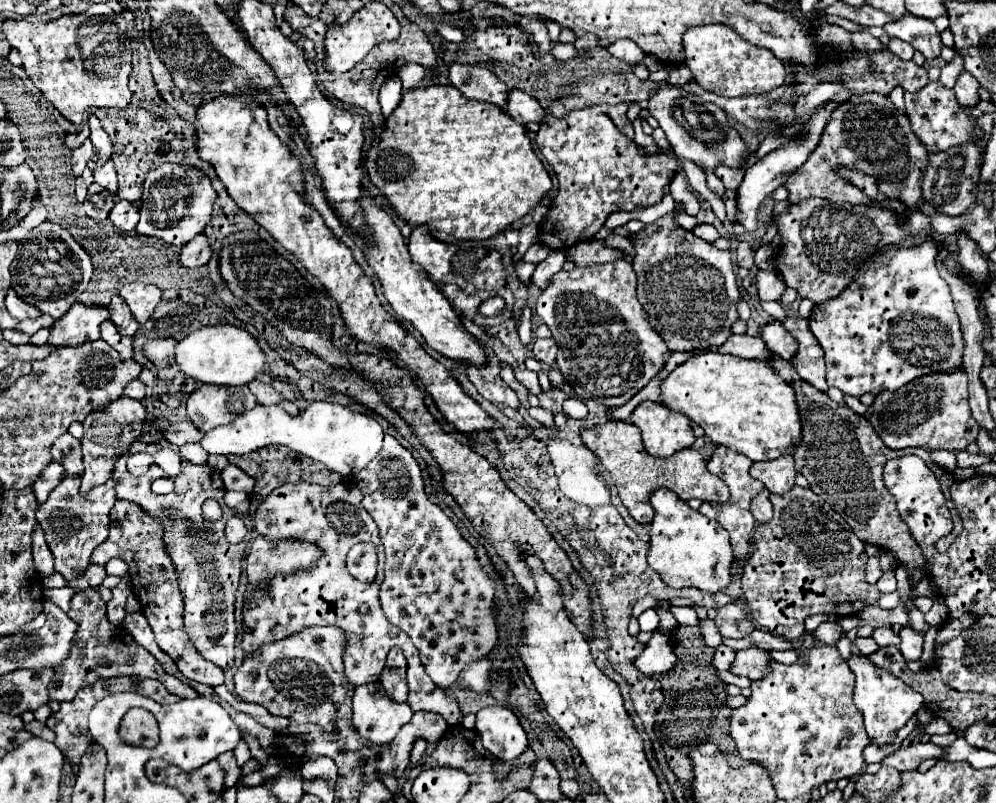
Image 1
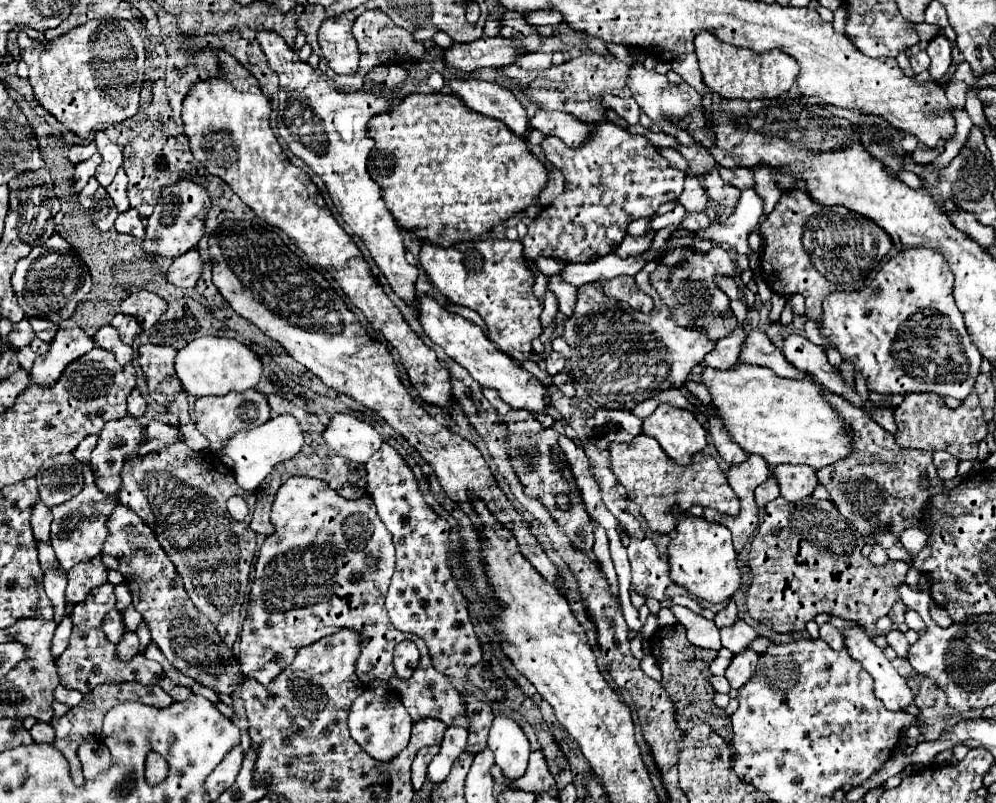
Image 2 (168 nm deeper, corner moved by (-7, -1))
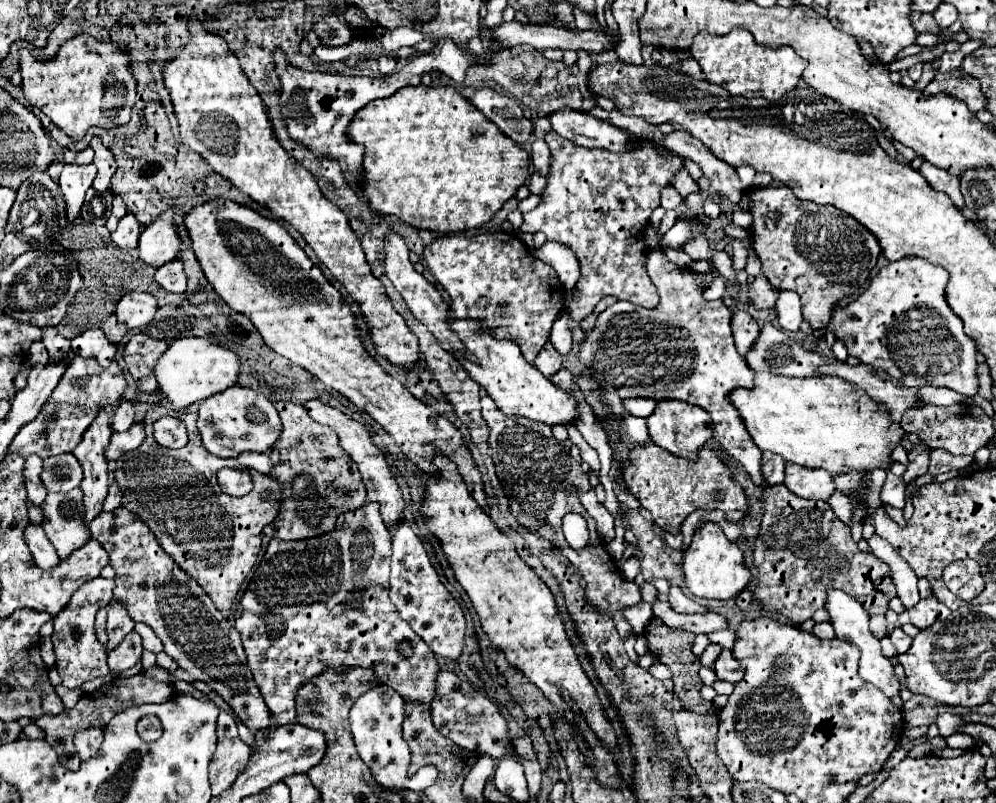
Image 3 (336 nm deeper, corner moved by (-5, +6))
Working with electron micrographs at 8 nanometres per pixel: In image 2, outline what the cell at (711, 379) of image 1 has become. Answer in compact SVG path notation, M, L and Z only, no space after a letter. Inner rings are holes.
M737 363L735 367L725 371L717 371L711 367L703 369L701 379L703 379L701 383L709 387L711 401L719 411L719 415L723 417L727 429L731 431L731 437L747 453L761 455L771 467L781 463L793 463L793 465L809 465L813 469L821 469L837 463L839 459L845 459L853 451L845 419L837 415L837 411L823 399L823 387L813 377L781 379L767 367Z

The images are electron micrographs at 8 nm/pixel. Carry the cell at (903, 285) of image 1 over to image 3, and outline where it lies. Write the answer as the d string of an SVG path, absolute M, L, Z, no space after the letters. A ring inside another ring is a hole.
M903 256L901 260L883 266L871 280L871 286L847 306L835 306L833 316L825 330L833 332L841 340L847 352L869 364L875 370L885 370L897 382L905 386L945 386L963 396L977 394L977 344L963 332L963 320L951 310L945 296L949 274L943 266L931 264L921 256Z

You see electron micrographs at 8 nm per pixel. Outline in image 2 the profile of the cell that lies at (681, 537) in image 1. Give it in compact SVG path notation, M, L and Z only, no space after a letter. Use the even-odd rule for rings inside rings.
M677 511L677 527L671 533L669 543L669 565L671 579L685 587L697 599L709 603L723 603L731 599L741 585L741 573L737 567L737 553L731 543L731 531L723 525L705 521L703 517L689 517Z

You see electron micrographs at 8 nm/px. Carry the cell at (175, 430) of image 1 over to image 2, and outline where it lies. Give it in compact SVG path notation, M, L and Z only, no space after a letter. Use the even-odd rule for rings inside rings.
M149 421L143 429L143 443L137 451L137 457L143 457L147 455L149 451L155 451L159 447L167 447L171 443L177 443L181 441L183 435L177 427L171 427L171 425L163 425L159 421Z

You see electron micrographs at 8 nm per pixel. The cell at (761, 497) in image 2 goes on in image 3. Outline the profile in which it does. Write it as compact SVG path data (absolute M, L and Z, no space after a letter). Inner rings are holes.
M769 452L763 454L761 474L763 474L765 484L781 484L783 482L783 470L785 470L785 460L781 456L773 456Z

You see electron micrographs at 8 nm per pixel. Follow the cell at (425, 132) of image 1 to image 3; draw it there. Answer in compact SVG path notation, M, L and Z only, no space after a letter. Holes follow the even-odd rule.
M419 84L403 88L389 98L373 100L357 112L349 126L349 136L353 136L353 142L365 146L363 170L367 184L363 196L371 208L377 214L393 214L409 226L425 228L439 236L479 228L489 222L531 176L527 152L493 126L451 86L429 88Z

